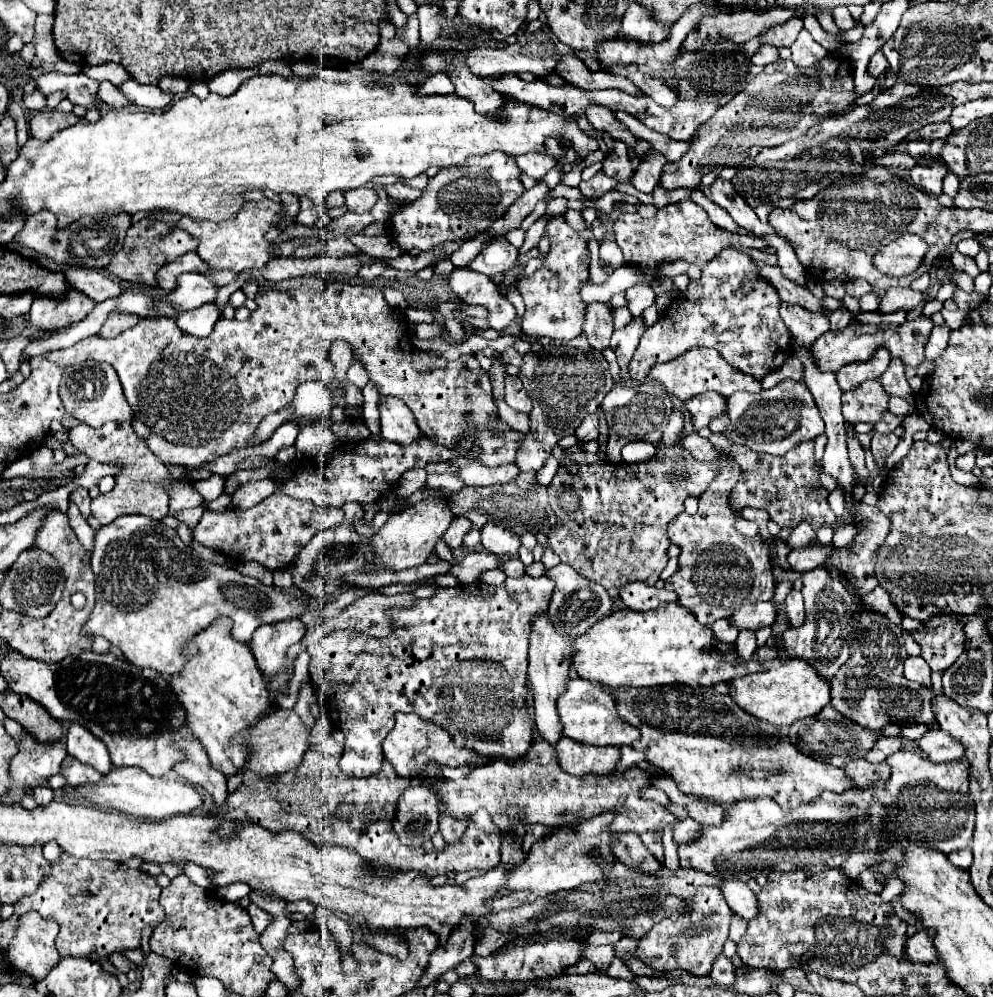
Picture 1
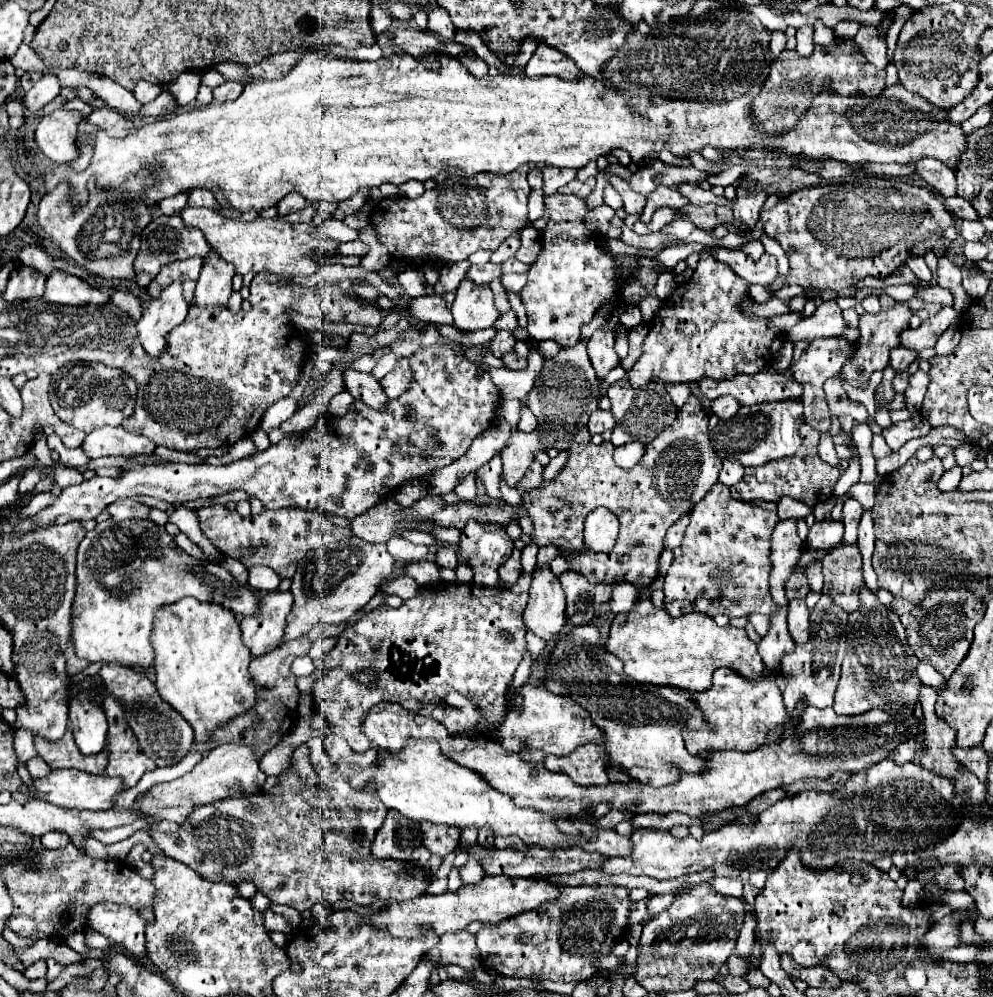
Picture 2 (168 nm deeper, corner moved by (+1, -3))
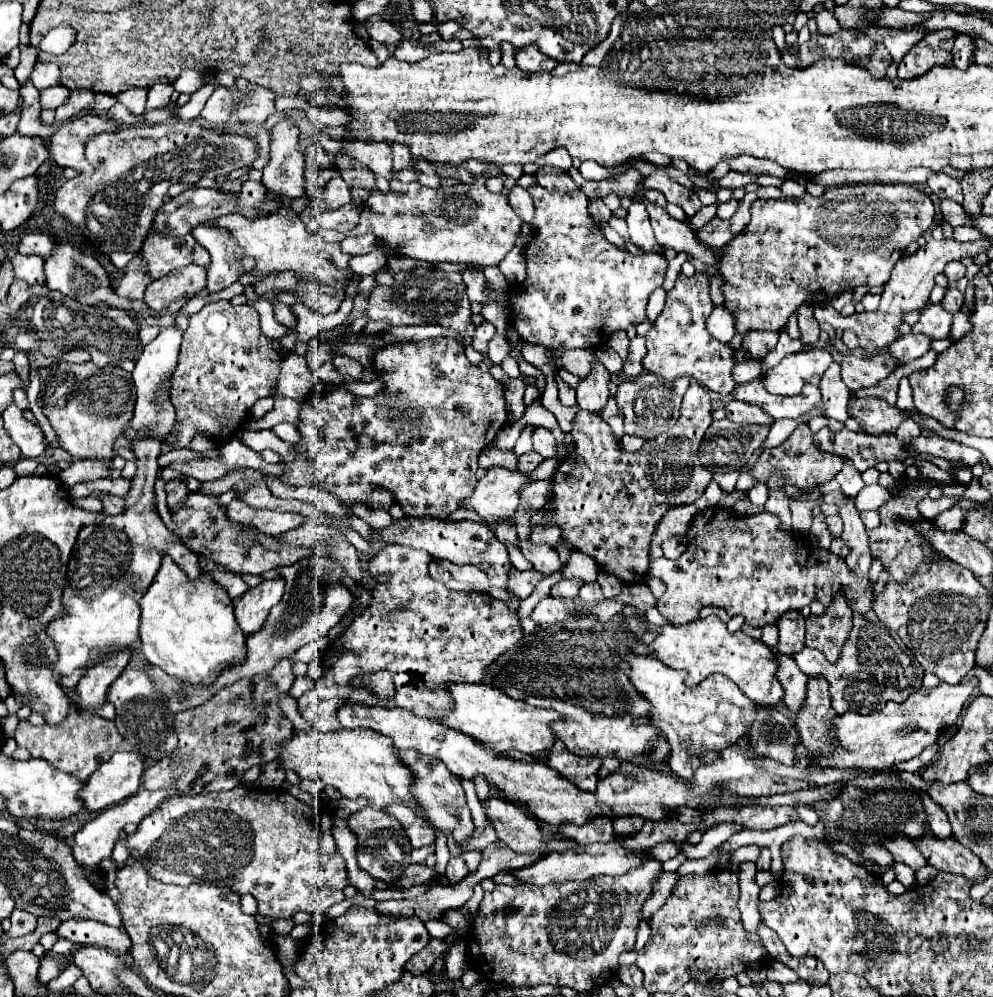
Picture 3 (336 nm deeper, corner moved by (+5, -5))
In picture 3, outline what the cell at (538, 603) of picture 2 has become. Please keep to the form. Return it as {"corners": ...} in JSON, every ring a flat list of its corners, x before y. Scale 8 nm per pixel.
{"corners":[[528,540,528,542,520,544,520,550,532,562,534,570,540,572,540,574,544,574,544,576,552,576,562,566,562,560,560,560,558,552,552,546,546,546,546,544,536,546,536,544,532,544]]}

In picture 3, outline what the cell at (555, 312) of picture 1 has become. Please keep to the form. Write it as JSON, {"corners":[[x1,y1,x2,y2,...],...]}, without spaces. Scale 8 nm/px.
{"corners":[[532,186,528,188,528,192,532,194,534,198,534,206,536,206,536,214,534,214,534,228,536,228,536,236,530,240,528,248,526,248,526,262,528,262,528,274,526,274,526,280,522,286,514,286,512,292,510,292,510,316,512,316,512,322,514,322,514,328,518,330,520,338,530,342,530,344,540,344,548,350,558,350,558,348,564,348,564,350,570,350,570,348,590,348,594,344,600,344,604,340,604,326,608,326,608,338,610,334,614,334,616,330,626,330,628,326,636,326,640,324,644,318,646,318,646,304,648,304,648,296,658,288,662,286,664,282,664,276,666,276,666,270,668,270,668,262,662,254,642,254,642,256,632,256,628,250,620,250,616,248,614,244,610,244,602,230,598,228,598,224,592,220,592,216,588,214,588,198,582,194,582,192,570,192,570,194,562,194,562,192,548,192,546,188,542,186]]}

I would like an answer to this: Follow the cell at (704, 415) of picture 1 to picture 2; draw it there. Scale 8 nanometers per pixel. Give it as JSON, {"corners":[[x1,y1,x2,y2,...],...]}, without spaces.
{"corners":[[724,396,724,398,718,398,718,400,712,400,712,412,716,414,716,416,720,416,722,420,728,420,728,418,732,418,738,410,740,410,740,402,738,400,734,400,734,398,730,398,730,396]]}

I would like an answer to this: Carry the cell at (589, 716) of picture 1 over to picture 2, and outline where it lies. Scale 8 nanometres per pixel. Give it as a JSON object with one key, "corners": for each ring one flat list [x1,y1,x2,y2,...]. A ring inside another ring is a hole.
{"corners":[[526,684,520,688,520,692,514,688,508,688,504,722,494,726,494,724,482,720,476,726,490,736,506,740,506,750,514,752,514,754,542,750,544,754,552,754,552,756,568,756,570,752,574,752,574,748,586,744,586,742,600,744,600,736,602,736,598,732,598,728,594,728,590,714,582,706,578,706,576,702,572,702,566,696,552,694,550,690,536,686,536,684],[516,694,520,694,520,698,522,698,520,706,514,702]]}

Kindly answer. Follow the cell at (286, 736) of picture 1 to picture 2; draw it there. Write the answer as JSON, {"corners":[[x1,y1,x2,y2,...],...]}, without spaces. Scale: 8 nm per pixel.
{"corners":[[220,744,218,748,214,748,210,754,206,754,192,772,188,772,186,776,174,780,174,782,166,782,166,784,154,784,140,800,140,818,136,822,132,822,130,826,120,826,120,828,112,828,112,830,94,830,90,836,96,838,102,844,116,844,120,840,130,838,136,830,144,830,146,824,152,824,154,812,162,812,166,808,178,808,178,806,196,806,196,804,210,804,216,800,222,800,226,796,236,796,238,790,244,794,254,794,260,792,264,786,262,778,262,770,258,768,254,750,250,746,236,746,236,744]]}

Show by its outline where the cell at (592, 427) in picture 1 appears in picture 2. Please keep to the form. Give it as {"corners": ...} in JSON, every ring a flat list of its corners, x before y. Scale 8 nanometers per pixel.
{"corners":[[594,410,590,414,590,420,588,420,588,428,592,434,602,434,606,430,612,430,614,428,614,416,612,412,606,412,606,410]]}

